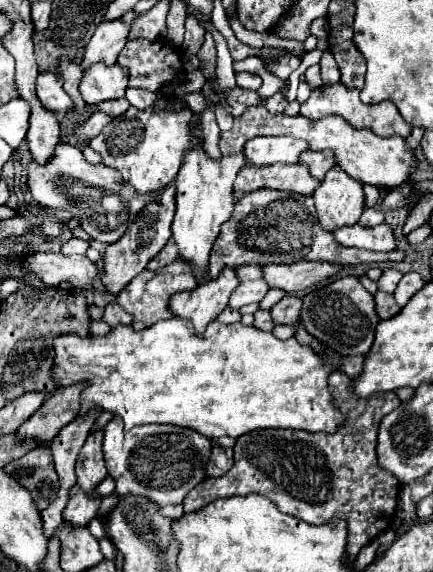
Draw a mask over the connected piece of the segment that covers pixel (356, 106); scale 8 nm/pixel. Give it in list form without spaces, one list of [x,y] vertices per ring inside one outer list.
[[[334,84],[334,86],[322,86],[322,88],[316,88],[312,90],[308,102],[300,108],[300,114],[306,116],[306,118],[312,118],[312,120],[318,120],[318,118],[324,118],[324,116],[342,116],[350,126],[354,128],[368,128],[372,130],[376,136],[402,136],[406,138],[412,130],[412,126],[400,116],[400,112],[396,110],[396,106],[392,102],[378,102],[378,104],[364,104],[360,100],[360,90],[352,90],[352,88],[346,88],[342,84]]]

